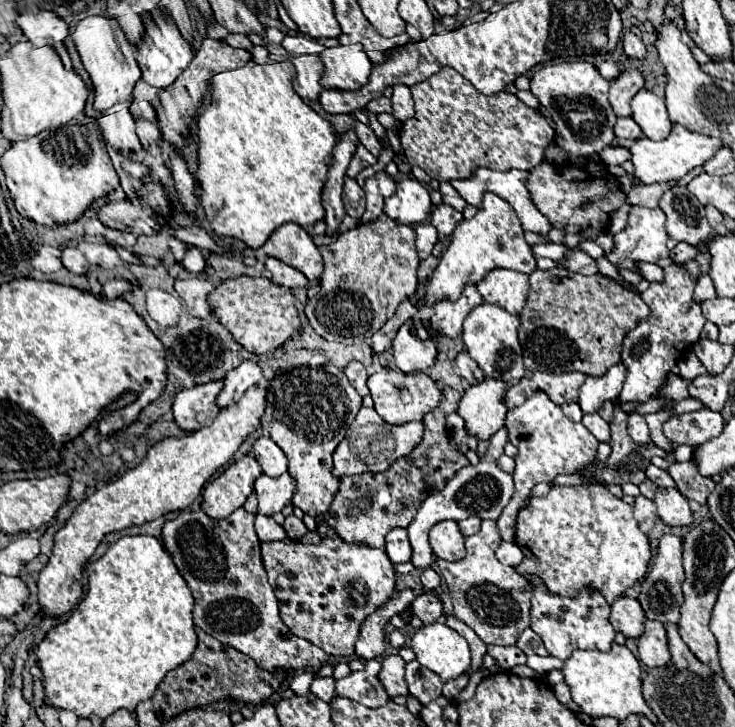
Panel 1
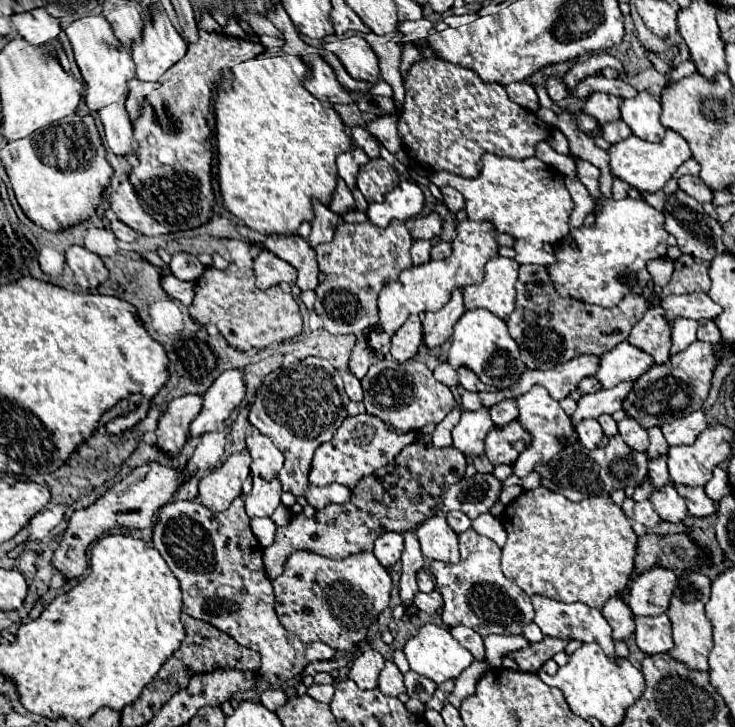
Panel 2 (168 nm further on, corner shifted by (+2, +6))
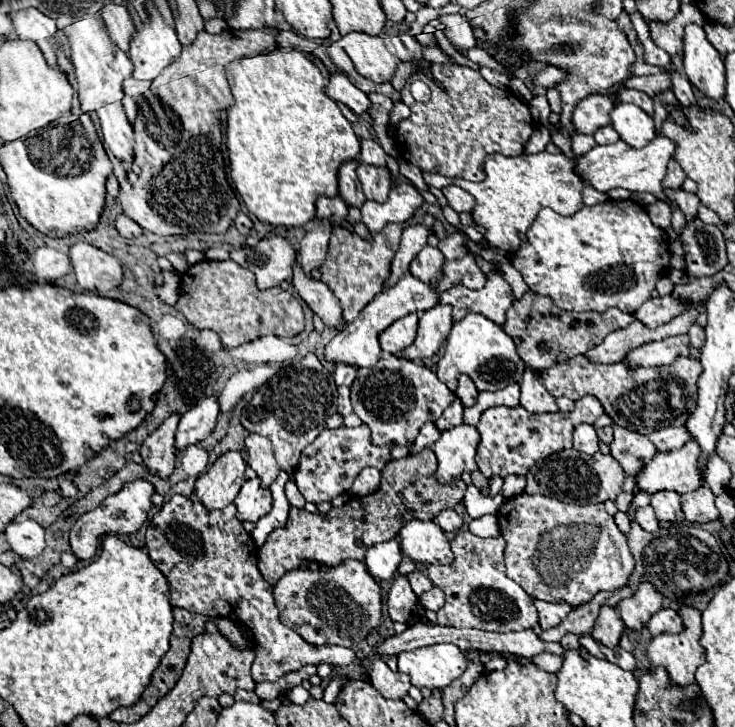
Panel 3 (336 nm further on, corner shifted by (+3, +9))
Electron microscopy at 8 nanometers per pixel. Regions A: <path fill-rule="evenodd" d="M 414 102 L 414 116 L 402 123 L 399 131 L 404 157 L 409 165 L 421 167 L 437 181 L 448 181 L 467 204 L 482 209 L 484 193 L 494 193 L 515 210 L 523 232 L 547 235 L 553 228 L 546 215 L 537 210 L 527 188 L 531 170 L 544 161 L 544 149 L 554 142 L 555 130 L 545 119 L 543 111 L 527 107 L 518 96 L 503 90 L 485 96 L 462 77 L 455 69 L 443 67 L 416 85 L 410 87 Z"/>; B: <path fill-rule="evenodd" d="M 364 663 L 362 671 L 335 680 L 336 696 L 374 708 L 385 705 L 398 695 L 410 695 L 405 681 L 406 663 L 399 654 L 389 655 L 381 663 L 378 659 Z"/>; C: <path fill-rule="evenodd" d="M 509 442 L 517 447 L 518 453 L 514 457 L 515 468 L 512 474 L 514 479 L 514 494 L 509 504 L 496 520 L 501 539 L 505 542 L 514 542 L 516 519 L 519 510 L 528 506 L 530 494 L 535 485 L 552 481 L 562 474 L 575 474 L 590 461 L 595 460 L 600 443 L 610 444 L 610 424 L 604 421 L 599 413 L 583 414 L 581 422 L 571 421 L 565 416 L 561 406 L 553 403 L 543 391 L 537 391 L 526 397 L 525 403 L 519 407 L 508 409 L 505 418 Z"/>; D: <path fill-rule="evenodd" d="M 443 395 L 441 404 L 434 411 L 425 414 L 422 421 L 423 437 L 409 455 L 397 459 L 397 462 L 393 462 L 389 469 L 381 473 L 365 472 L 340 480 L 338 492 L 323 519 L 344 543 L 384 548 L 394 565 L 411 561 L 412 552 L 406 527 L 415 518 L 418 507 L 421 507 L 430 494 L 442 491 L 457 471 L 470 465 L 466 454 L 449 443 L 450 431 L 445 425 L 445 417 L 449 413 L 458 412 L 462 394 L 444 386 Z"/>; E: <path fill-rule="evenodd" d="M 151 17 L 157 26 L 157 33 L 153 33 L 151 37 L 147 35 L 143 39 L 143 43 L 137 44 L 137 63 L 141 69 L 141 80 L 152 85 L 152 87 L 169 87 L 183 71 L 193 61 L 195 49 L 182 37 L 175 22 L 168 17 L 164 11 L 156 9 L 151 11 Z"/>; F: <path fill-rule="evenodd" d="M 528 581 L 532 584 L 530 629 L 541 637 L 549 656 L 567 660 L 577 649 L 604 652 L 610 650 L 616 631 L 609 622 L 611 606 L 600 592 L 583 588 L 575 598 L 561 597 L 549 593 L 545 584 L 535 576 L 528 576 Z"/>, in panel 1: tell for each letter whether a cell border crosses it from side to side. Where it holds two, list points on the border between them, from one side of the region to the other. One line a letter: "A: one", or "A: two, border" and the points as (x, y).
A: two, border (529, 172), (521, 168), (498, 170), (478, 167), (471, 176), (448, 181)
B: two, border (381, 663), (377, 675), (390, 699)
C: two, border (579, 422), (589, 432), (599, 443)
D: two, border (405, 528), (400, 526), (393, 528), (384, 537), (384, 547)
E: one
F: one

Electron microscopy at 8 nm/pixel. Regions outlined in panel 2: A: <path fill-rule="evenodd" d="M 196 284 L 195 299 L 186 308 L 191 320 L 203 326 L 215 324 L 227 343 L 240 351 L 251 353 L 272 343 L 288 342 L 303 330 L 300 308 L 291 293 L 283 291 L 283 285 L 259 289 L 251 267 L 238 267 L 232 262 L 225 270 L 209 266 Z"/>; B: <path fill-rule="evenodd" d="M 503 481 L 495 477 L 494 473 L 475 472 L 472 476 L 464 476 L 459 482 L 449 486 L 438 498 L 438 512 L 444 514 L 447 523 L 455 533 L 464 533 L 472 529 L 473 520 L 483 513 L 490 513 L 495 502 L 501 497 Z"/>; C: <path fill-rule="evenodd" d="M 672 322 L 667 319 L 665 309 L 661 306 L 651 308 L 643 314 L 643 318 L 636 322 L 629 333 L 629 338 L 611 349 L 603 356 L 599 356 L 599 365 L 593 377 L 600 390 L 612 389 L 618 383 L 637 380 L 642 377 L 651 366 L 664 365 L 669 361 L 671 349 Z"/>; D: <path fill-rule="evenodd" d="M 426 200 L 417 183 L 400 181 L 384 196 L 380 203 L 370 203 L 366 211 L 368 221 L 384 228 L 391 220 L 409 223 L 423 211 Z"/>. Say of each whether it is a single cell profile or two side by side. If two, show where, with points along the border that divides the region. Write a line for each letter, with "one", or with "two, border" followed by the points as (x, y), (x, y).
A: one
B: two, border (444, 514), (454, 509), (461, 510), (472, 520)
C: two, border (627, 340), (628, 343), (646, 352), (651, 357), (652, 365)
D: one

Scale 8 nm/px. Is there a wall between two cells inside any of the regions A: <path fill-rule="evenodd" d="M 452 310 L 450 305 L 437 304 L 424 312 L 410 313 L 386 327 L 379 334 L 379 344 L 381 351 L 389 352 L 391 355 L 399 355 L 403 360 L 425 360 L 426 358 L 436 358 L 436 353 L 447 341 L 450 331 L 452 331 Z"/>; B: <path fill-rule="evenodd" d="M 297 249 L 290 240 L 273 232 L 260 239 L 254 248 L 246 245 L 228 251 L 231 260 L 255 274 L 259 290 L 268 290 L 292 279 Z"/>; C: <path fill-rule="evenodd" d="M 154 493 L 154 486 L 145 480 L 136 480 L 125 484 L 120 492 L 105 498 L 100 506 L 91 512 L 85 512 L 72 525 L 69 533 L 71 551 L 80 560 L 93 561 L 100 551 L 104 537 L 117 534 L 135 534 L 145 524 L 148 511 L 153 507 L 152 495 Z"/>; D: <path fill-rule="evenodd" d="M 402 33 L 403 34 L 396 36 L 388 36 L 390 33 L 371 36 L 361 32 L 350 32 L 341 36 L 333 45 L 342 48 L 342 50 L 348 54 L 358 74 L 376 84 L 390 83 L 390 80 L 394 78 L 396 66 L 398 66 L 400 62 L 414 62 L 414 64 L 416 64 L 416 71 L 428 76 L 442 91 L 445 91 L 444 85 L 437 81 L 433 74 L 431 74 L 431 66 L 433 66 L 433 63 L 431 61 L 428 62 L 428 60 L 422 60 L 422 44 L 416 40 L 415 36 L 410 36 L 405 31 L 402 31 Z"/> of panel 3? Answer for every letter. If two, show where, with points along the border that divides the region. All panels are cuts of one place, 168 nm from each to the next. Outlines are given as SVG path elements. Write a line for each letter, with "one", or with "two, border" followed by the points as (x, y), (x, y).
A: two, border (419, 314), (415, 337), (398, 354)
B: one
C: one
D: one

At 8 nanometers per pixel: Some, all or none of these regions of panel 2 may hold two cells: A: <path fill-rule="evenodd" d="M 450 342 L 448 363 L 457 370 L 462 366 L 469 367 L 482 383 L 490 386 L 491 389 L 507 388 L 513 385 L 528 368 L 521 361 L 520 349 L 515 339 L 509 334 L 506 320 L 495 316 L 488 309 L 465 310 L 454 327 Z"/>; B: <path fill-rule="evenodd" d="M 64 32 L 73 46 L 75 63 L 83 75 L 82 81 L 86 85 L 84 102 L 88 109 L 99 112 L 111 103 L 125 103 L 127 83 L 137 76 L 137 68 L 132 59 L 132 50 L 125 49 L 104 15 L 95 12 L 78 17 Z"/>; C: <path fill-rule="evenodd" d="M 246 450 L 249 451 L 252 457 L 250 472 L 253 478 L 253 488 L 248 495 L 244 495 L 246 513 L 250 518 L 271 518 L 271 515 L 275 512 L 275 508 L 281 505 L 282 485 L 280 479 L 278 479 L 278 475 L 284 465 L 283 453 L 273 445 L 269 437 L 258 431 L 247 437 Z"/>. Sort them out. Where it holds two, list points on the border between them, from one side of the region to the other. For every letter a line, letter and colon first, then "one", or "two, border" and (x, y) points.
A: one
B: one
C: two, border (252, 474), (259, 474), (265, 479), (277, 477)

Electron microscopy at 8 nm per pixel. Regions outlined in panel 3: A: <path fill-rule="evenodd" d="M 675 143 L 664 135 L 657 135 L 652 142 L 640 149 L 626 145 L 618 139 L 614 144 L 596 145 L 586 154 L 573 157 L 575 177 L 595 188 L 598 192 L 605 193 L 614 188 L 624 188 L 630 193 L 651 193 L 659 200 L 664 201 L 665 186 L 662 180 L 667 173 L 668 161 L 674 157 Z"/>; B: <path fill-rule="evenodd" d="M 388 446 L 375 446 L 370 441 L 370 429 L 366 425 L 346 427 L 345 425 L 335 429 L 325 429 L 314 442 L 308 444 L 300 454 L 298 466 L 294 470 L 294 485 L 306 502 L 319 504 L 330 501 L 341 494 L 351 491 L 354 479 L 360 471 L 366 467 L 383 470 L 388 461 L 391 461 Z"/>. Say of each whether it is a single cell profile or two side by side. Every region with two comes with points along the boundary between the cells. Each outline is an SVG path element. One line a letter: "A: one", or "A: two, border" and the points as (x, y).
A: one
B: one

